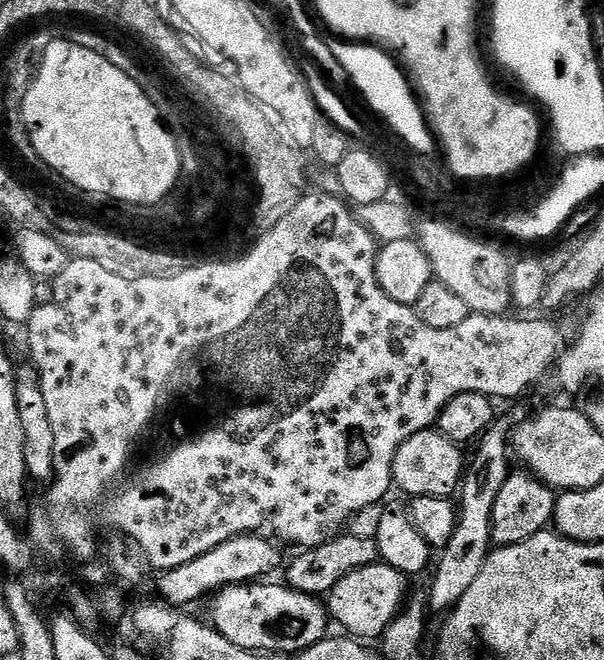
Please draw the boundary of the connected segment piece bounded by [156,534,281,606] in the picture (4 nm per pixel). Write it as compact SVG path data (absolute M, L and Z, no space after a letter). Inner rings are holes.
M249 534L235 536L222 546L214 546L214 550L206 550L202 558L194 558L194 562L186 562L186 566L171 568L168 572L160 572L156 588L159 599L173 606L188 606L203 596L211 597L221 588L229 588L231 584L251 584L259 581L267 572L279 569L280 552L268 540L263 540L263 535Z

